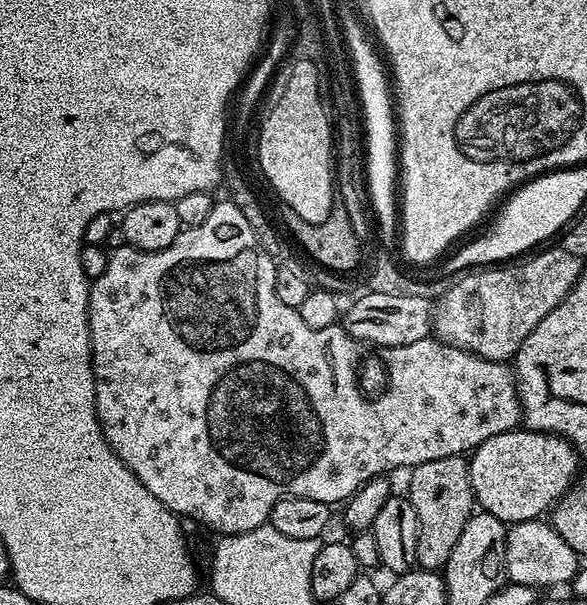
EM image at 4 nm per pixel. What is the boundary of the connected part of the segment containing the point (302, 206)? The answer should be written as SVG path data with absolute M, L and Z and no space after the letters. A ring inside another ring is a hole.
M310 63L288 65L286 71L278 75L278 87L274 87L274 111L270 111L270 119L266 119L266 128L262 130L262 157L256 162L257 169L262 170L263 177L286 202L285 206L309 223L324 221L336 202L336 135L327 116L327 104L318 107L319 97Z

